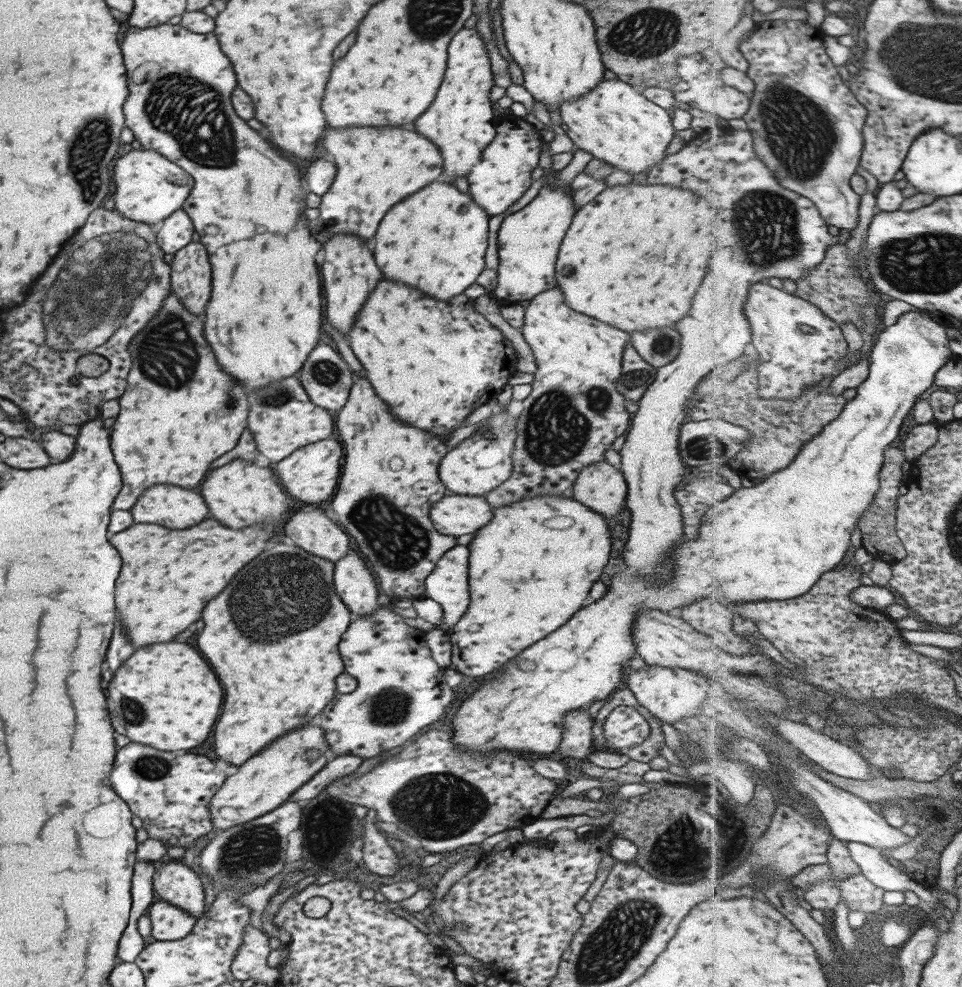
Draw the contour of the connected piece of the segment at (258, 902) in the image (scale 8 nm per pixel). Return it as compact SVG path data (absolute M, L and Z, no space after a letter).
M281 870L277 872L277 874L274 874L264 884L257 885L253 890L250 890L243 894L241 898L237 898L237 900L235 900L236 905L238 904L242 907L251 909L252 915L251 918L249 918L250 925L263 932L267 938L269 938L269 935L261 926L260 915L271 896L280 889L279 886L283 877L284 872Z

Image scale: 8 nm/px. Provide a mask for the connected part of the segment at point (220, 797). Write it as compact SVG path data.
M316 722L271 743L261 754L227 773L225 780L209 800L209 821L213 832L228 830L275 810L327 764L323 756L328 750L327 742Z

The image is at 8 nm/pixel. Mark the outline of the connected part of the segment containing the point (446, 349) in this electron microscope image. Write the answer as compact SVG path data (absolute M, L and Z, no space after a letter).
M381 280L381 284L377 284L375 292L369 296L365 308L361 308L361 316L357 316L357 324L353 324L355 328L351 328L349 332L349 338L351 338L351 350L355 355L355 358L361 362L363 370L365 370L365 376L373 388L373 392L387 404L387 406L393 406L393 408L387 408L391 412L391 416L397 420L397 422L403 422L407 426L413 426L413 428L419 428L419 430L429 430L431 434L435 434L439 439L444 442L449 438L449 434L458 428L461 428L463 420L475 410L479 408L481 404L489 402L492 398L496 398L500 390L505 386L507 379L511 378L516 372L515 362L517 362L517 355L515 350L511 347L501 331L495 326L492 326L479 312L476 312L473 308L474 300L467 298L467 296L455 296L453 300L441 304L437 300L429 300L425 296L417 296L417 292L413 292L411 288L401 288L401 284L389 284L387 280Z

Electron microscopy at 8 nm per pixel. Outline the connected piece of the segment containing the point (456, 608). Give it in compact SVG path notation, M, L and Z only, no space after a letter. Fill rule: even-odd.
M455 545L441 555L435 568L425 577L425 596L437 602L442 614L439 629L447 633L467 608L467 560L469 547Z

